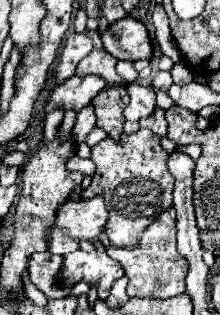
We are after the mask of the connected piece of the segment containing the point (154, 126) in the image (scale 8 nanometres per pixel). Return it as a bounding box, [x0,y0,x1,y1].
[139,108,167,138]

